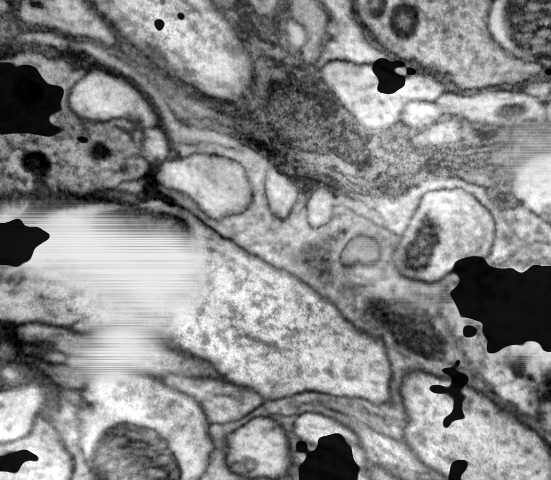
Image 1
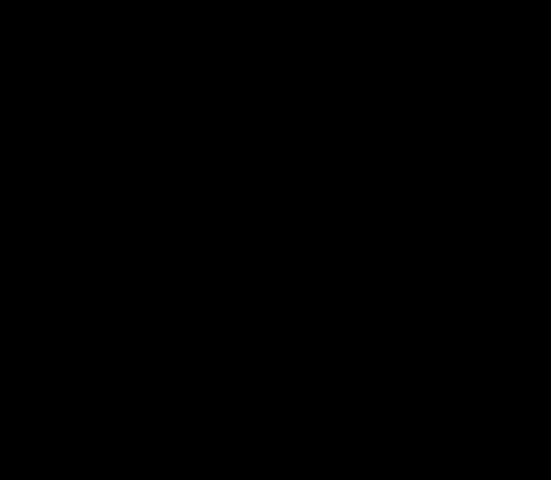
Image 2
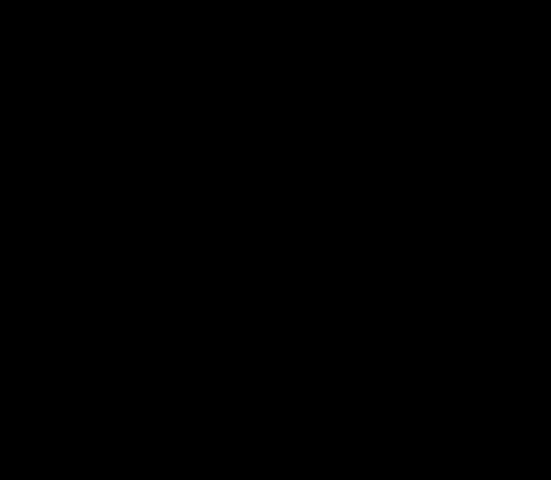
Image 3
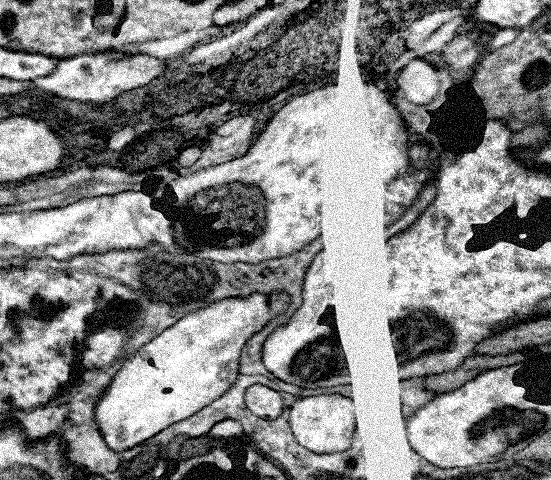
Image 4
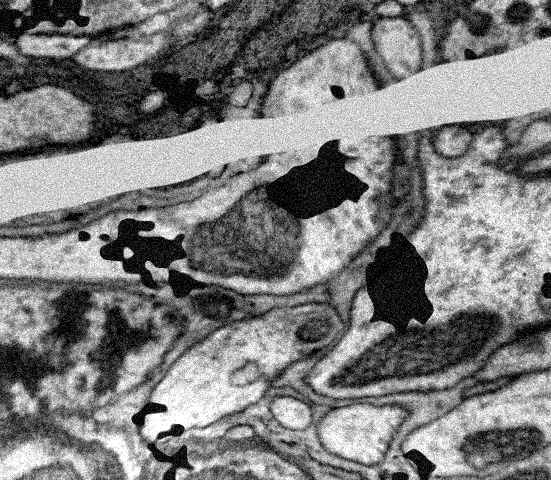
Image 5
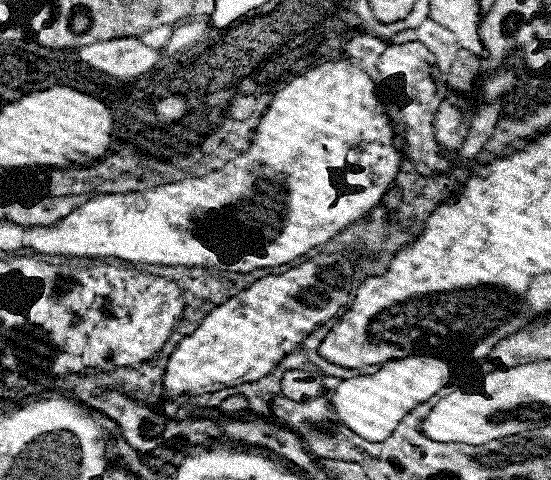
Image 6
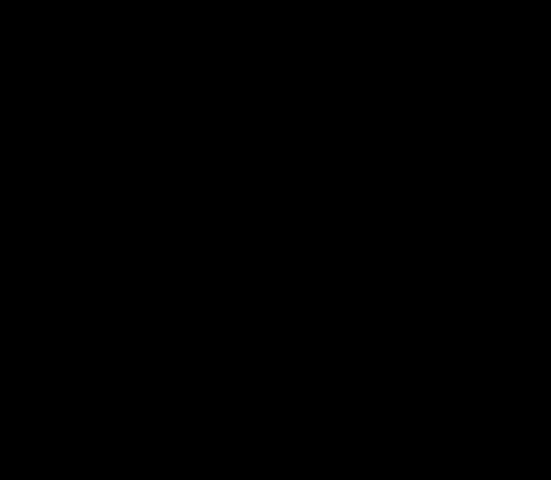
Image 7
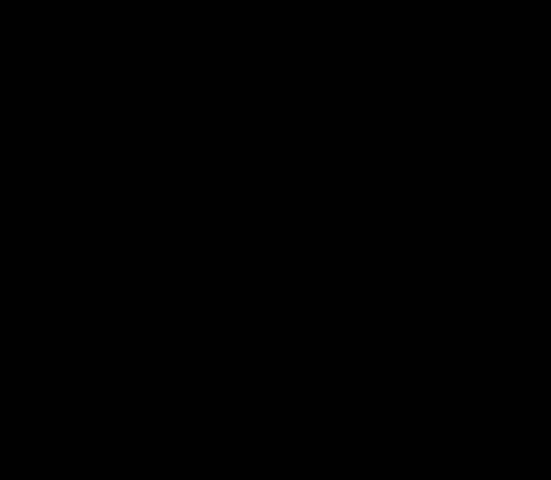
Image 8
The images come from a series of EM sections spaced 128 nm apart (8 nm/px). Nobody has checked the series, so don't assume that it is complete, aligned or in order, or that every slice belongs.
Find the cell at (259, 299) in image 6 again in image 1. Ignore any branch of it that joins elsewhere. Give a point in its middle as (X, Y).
(454, 429)

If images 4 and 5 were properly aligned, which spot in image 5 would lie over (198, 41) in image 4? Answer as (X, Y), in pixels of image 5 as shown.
(199, 20)

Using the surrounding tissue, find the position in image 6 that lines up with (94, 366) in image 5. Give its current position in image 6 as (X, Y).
(89, 346)

